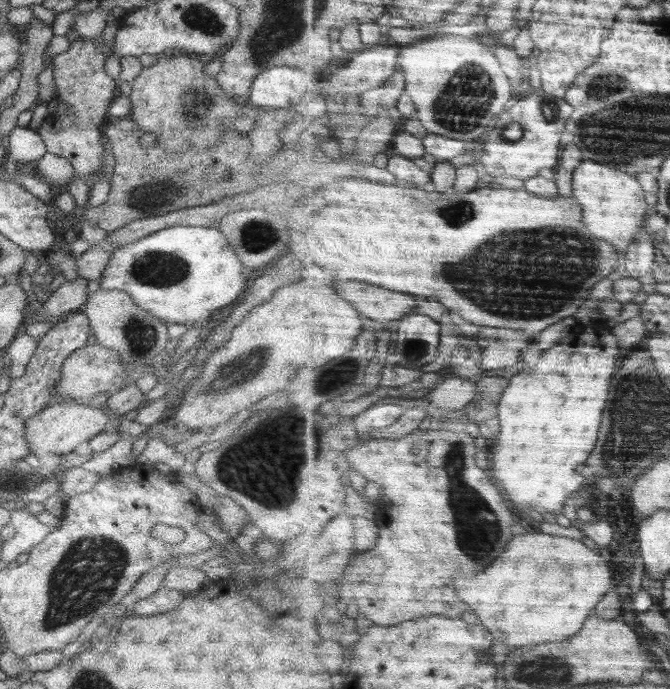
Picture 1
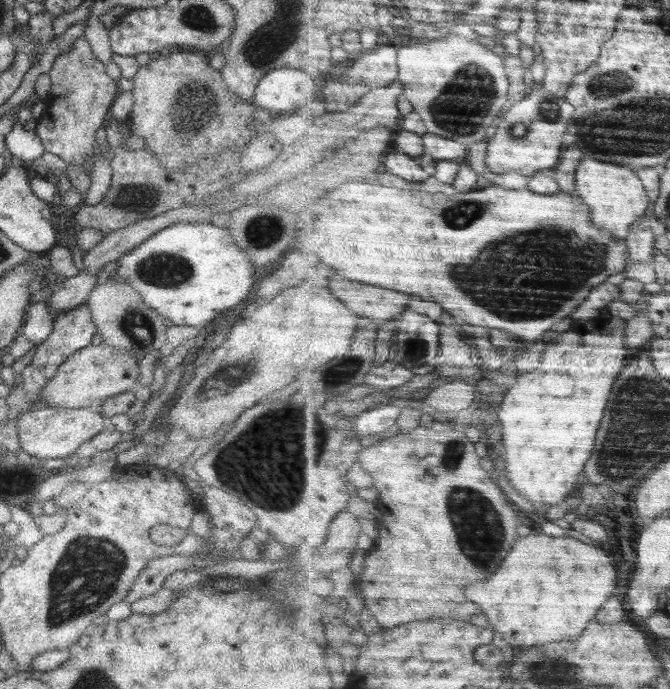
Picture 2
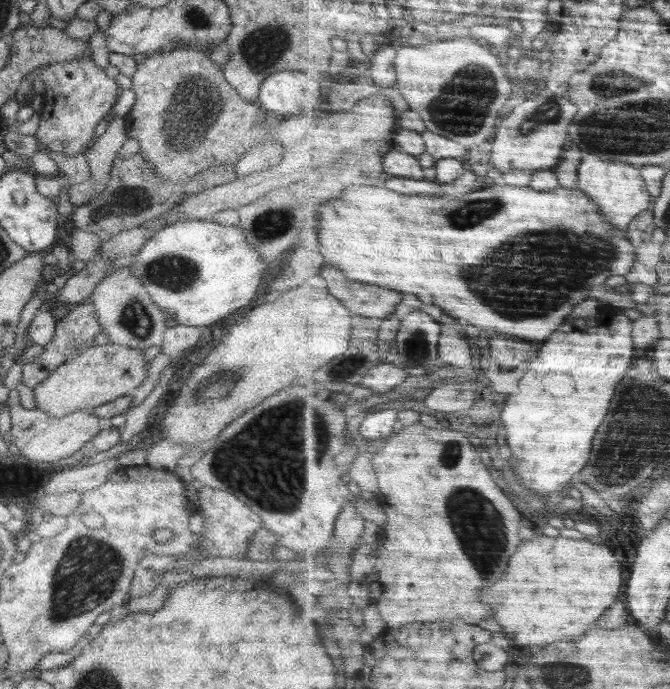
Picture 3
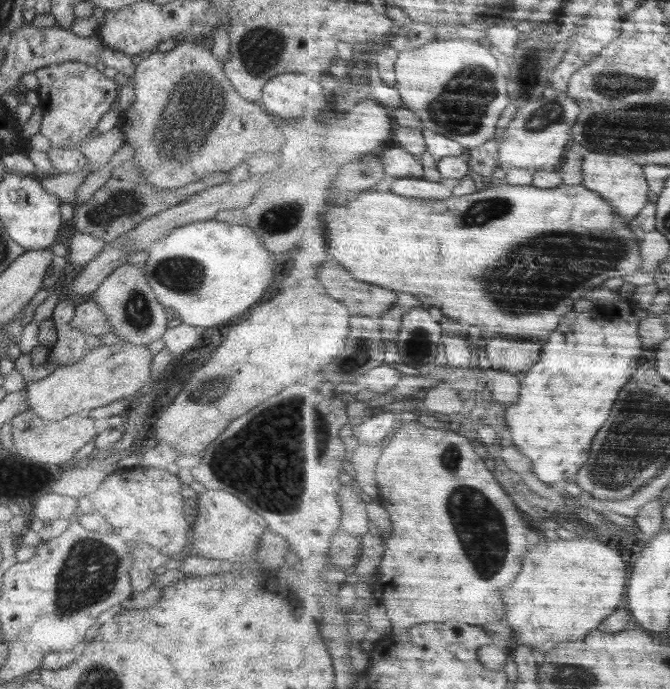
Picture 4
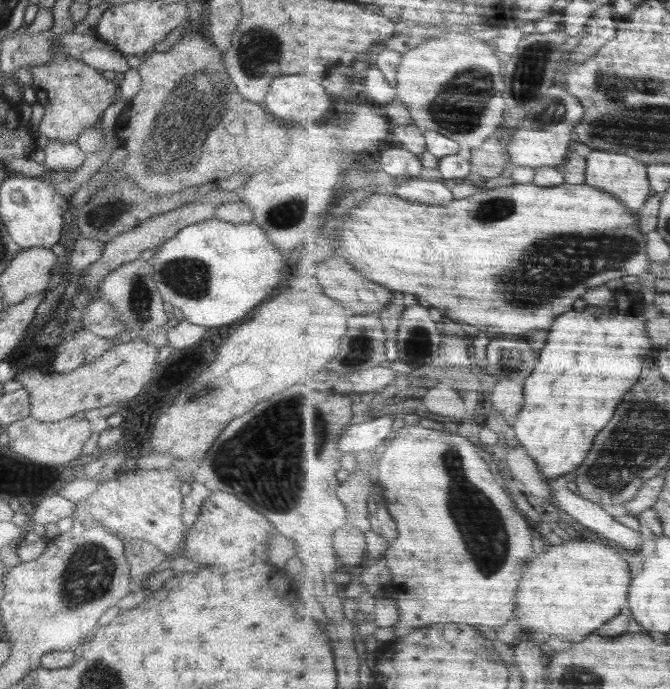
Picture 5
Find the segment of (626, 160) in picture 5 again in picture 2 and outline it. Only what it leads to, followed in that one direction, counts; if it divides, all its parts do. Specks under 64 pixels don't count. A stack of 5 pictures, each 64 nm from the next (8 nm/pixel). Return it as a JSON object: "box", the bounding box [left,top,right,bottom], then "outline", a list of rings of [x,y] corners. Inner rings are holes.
{"box":[576,158,652,242],"outline":[[[586,158],[580,165],[577,172],[577,188],[576,194],[580,194],[592,206],[596,226],[622,242],[627,242],[634,224],[642,220],[652,201],[649,189],[646,188],[637,170],[620,164],[602,162],[596,158]]]}

